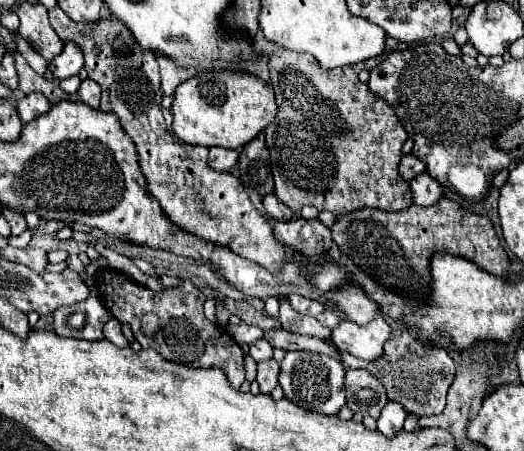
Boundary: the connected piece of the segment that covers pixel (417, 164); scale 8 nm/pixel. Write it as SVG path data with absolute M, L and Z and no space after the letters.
M408 154L408 156L404 156L402 158L402 162L400 162L400 176L404 178L404 180L412 180L416 174L420 174L420 172L424 172L426 170L426 162L422 162L418 156L414 156L414 154Z

